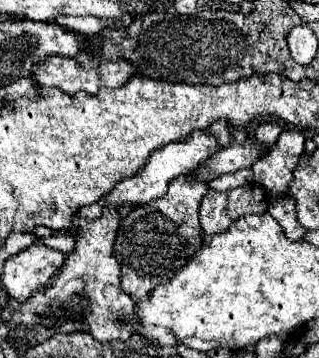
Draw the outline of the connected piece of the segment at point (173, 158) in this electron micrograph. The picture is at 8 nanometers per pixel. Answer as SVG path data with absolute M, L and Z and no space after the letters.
M192 133L186 141L178 141L178 143L172 143L172 145L166 145L162 149L158 149L156 153L150 155L148 163L144 169L140 169L134 177L128 177L128 179L122 179L110 193L108 197L92 203L92 205L84 205L78 209L80 217L88 217L88 219L96 219L100 217L100 211L104 211L102 205L114 205L114 207L130 207L130 205L142 205L142 203L148 203L152 201L154 197L162 197L168 189L168 183L174 179L174 177L180 177L180 175L186 175L190 173L192 169L196 169L206 157L210 157L212 153L218 151L218 145L214 141L214 137L210 133Z

